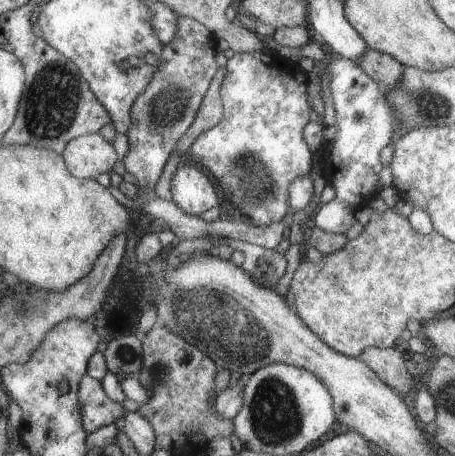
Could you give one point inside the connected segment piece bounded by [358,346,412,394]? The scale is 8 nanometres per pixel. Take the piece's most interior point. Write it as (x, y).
(389, 363)

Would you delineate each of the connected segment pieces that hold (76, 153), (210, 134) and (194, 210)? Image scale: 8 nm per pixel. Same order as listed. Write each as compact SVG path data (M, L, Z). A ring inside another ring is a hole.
M99 132L72 139L61 155L67 163L68 172L80 179L96 179L98 174L110 173L118 162L116 150Z
M272 51L266 53L236 53L228 59L226 74L220 89L223 119L220 124L203 132L189 148L189 160L204 165L218 180L220 188L238 210L256 220L258 225L280 222L288 212L288 188L290 184L310 174L312 150L306 144L302 130L310 122L310 104L306 90L307 74L296 62L280 58Z
M183 161L173 175L171 192L173 202L189 215L199 217L214 206L221 210L212 182L200 172L200 168L184 166Z

